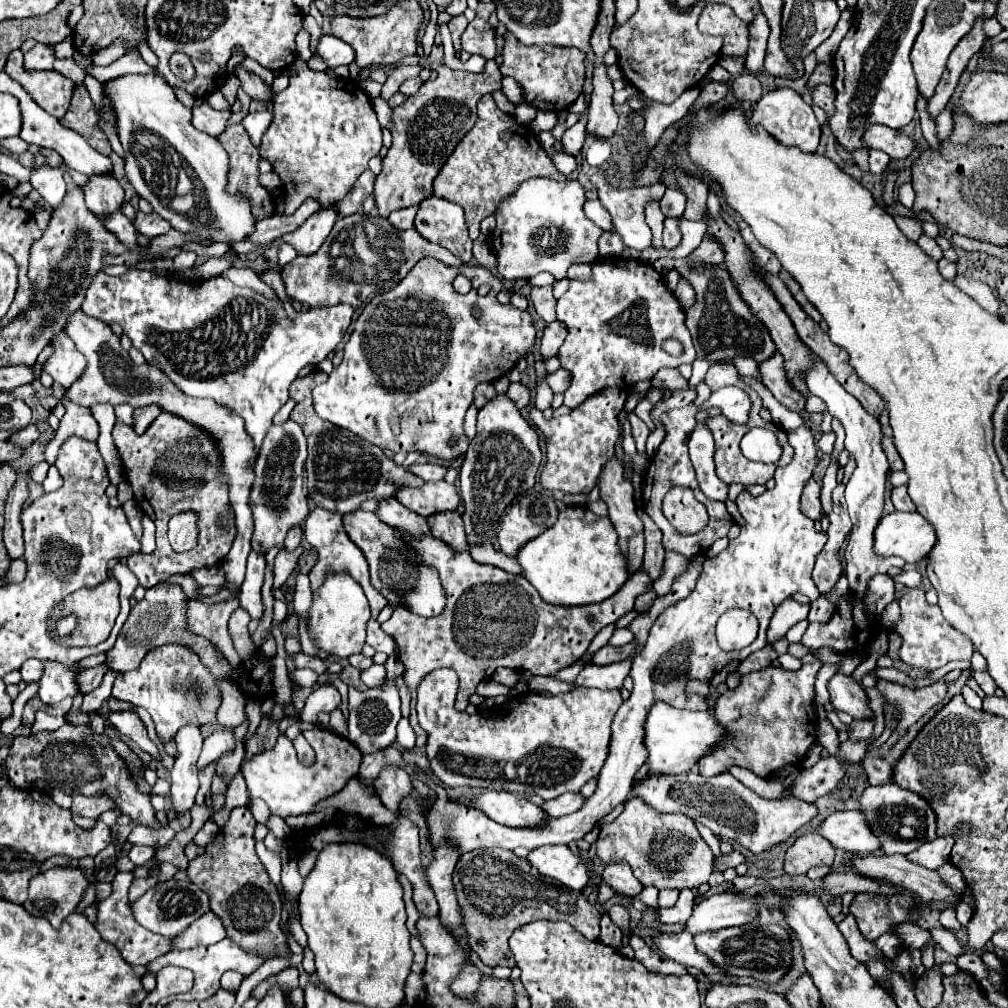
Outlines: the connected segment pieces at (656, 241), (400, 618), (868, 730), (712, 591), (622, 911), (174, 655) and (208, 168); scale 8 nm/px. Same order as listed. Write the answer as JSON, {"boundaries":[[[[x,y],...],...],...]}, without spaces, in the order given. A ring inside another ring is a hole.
{"boundaries":[[[[647,201],[645,219],[647,219],[647,225],[653,231],[653,247],[661,247],[661,231],[663,231],[665,215],[663,215],[663,211],[659,207],[659,201]]],[[[405,537],[405,541],[411,547],[417,549],[417,553],[421,555],[421,559],[427,565],[433,565],[437,569],[441,585],[447,591],[447,599],[449,599],[449,605],[445,605],[445,611],[437,617],[423,619],[423,617],[417,617],[417,615],[409,613],[407,609],[397,609],[397,611],[393,611],[391,619],[381,625],[381,629],[397,641],[399,659],[405,665],[403,679],[405,679],[409,691],[411,691],[411,697],[413,697],[410,704],[409,721],[415,735],[417,735],[417,747],[423,747],[425,739],[427,739],[427,733],[421,729],[421,725],[417,721],[417,685],[433,669],[441,669],[441,667],[455,669],[455,673],[459,677],[459,691],[457,691],[455,707],[457,707],[457,711],[465,711],[465,707],[469,705],[469,695],[475,693],[475,687],[485,679],[485,675],[491,677],[499,667],[509,667],[509,669],[515,669],[515,671],[531,671],[533,675],[553,675],[559,669],[573,665],[587,651],[591,639],[603,627],[615,623],[619,617],[629,613],[633,609],[635,599],[639,595],[647,593],[653,585],[647,571],[639,569],[629,577],[629,581],[625,581],[625,585],[621,587],[621,591],[617,595],[609,597],[609,601],[601,601],[597,605],[585,605],[585,607],[557,607],[557,605],[553,607],[539,597],[539,593],[533,589],[533,585],[525,577],[511,575],[511,573],[507,573],[503,569],[497,569],[493,565],[475,563],[467,551],[461,551],[461,553],[453,551],[441,539],[423,537],[421,541],[409,541],[409,537]],[[531,611],[535,611],[533,633],[531,633]]],[[[853,721],[847,727],[849,733],[849,741],[863,741],[869,739],[873,733],[873,721]]],[[[799,427],[787,431],[789,445],[795,449],[793,461],[787,467],[779,467],[775,471],[775,487],[767,489],[759,497],[749,495],[747,491],[739,493],[735,505],[745,519],[741,533],[737,539],[731,539],[727,549],[723,549],[717,559],[707,559],[703,563],[701,577],[697,587],[691,591],[689,597],[683,601],[669,605],[651,625],[649,639],[645,649],[633,659],[631,663],[631,679],[633,679],[633,693],[623,705],[619,707],[613,725],[611,725],[611,751],[609,757],[599,773],[597,791],[585,801],[583,809],[549,821],[541,829],[509,829],[505,825],[497,825],[491,821],[483,811],[471,809],[465,805],[451,803],[449,799],[439,799],[431,813],[427,815],[429,825],[429,841],[431,845],[439,843],[453,843],[459,847],[459,853],[467,853],[471,849],[485,849],[485,847],[501,847],[501,849],[537,849],[541,845],[557,845],[557,843],[571,843],[581,839],[589,833],[595,823],[611,813],[619,803],[627,799],[631,791],[633,775],[647,759],[645,749],[645,721],[647,713],[653,703],[663,701],[677,709],[693,709],[705,711],[705,699],[697,695],[685,693],[685,683],[689,679],[709,681],[715,673],[719,673],[731,659],[747,659],[753,651],[767,645],[765,631],[769,627],[771,615],[775,607],[791,597],[793,593],[803,593],[811,601],[815,601],[821,593],[813,585],[811,571],[817,553],[825,545],[825,533],[813,529],[813,521],[803,517],[799,511],[801,491],[811,479],[815,465],[817,465],[817,447],[809,427]],[[739,607],[749,609],[759,619],[759,637],[751,647],[741,651],[723,651],[715,641],[715,621],[721,613]]],[[[613,905],[613,907],[609,909],[609,915],[611,915],[611,921],[613,921],[619,929],[629,931],[629,913],[627,913],[627,909],[625,909],[623,905]]],[[[163,645],[161,649],[147,653],[135,671],[117,675],[113,697],[147,709],[155,723],[157,737],[167,743],[173,741],[177,731],[189,723],[201,727],[215,723],[221,705],[221,689],[217,683],[219,677],[201,663],[197,653],[181,645]]],[[[153,73],[123,75],[113,81],[107,81],[105,85],[117,115],[119,139],[127,155],[125,173],[129,177],[129,183],[135,187],[137,195],[147,199],[153,211],[181,233],[195,233],[199,237],[229,245],[245,241],[255,231],[255,217],[251,213],[249,197],[245,197],[245,193],[227,193],[227,151],[215,137],[209,137],[207,133],[201,133],[191,125],[191,109],[187,109],[175,97],[173,89],[159,75]],[[141,131],[159,135],[165,143],[157,143],[145,153],[139,151],[139,141],[135,141],[135,135]],[[179,175],[189,175],[189,179],[195,181],[195,213],[203,217],[203,221],[189,219],[187,215],[171,209],[171,199],[177,195]]]]}

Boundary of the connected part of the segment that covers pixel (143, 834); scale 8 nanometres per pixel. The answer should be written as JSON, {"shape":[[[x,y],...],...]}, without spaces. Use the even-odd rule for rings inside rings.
{"shape":[[[168,825],[161,826],[159,829],[138,826],[134,828],[134,834],[129,835],[129,841],[132,844],[144,844],[157,851],[167,845],[175,835],[176,832]]]}

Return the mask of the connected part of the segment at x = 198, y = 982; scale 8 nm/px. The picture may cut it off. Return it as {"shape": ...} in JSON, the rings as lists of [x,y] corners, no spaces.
{"shape":[[[227,937],[225,941],[219,941],[217,945],[209,945],[209,947],[195,947],[195,949],[173,949],[169,951],[167,955],[161,955],[157,957],[153,963],[147,965],[147,971],[151,973],[157,973],[159,969],[163,969],[165,965],[179,965],[179,967],[185,967],[185,969],[191,969],[195,979],[193,979],[193,989],[191,989],[191,999],[189,1001],[205,1001],[209,997],[213,997],[217,991],[219,991],[219,977],[233,969],[233,971],[239,971],[243,975],[249,975],[253,973],[257,967],[261,967],[269,957],[267,955],[261,955],[261,953],[247,953],[243,951],[239,945],[231,943]]]}

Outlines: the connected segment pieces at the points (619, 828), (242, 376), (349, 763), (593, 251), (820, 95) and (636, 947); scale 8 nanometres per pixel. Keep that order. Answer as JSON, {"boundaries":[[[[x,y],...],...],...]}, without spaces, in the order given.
{"boundaries":[[[[639,797],[629,799],[625,803],[623,813],[613,823],[601,827],[597,839],[597,855],[605,863],[621,859],[627,861],[641,885],[653,885],[657,889],[685,889],[685,887],[697,889],[699,885],[707,883],[713,873],[713,853],[709,845],[701,839],[699,831],[693,827],[693,821],[683,813],[661,813]]],[[[129,269],[119,277],[97,273],[87,289],[81,309],[89,317],[97,317],[105,323],[119,323],[131,337],[133,347],[143,353],[145,361],[165,371],[183,393],[215,399],[243,417],[245,429],[255,441],[255,449],[261,447],[261,437],[265,437],[269,425],[273,423],[273,415],[287,403],[287,389],[295,381],[297,373],[309,363],[321,363],[343,339],[353,317],[353,307],[339,303],[327,309],[311,307],[291,319],[279,301],[271,301],[253,289],[237,287],[223,277],[181,281],[169,275],[153,275],[139,269]]],[[[321,727],[305,731],[305,737],[315,751],[315,763],[309,767],[297,761],[293,743],[285,735],[279,735],[277,745],[273,749],[255,755],[251,761],[245,761],[245,765],[241,767],[241,773],[245,775],[247,781],[249,797],[263,799],[273,815],[286,818],[315,813],[315,805],[321,799],[339,793],[347,785],[347,781],[359,773],[361,755],[359,749],[351,745],[351,741],[345,741],[343,737]]],[[[529,179],[523,181],[509,197],[497,203],[495,219],[497,227],[491,233],[491,247],[497,257],[497,271],[507,281],[517,281],[521,277],[531,279],[541,271],[551,273],[555,279],[565,279],[567,269],[575,263],[593,263],[597,259],[597,241],[603,233],[593,221],[583,213],[585,191],[577,181],[551,181],[551,179]]],[[[817,85],[811,91],[811,95],[813,95],[813,103],[827,113],[827,121],[823,123],[823,127],[825,127],[835,113],[835,89],[831,85]]],[[[633,935],[629,939],[629,945],[635,951],[635,959],[641,961],[649,971],[655,971],[661,975],[669,975],[669,973],[671,975],[685,975],[687,973],[685,967],[679,967],[675,961],[659,957],[651,947],[647,947],[647,943],[639,935]]]]}

